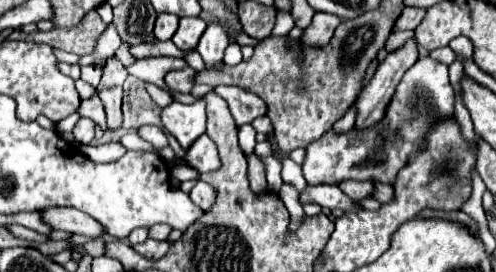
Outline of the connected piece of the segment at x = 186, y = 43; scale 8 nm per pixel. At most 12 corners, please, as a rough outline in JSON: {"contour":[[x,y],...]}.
{"contour":[[181,18],[173,36],[183,52],[195,50],[207,24],[201,18]]}

